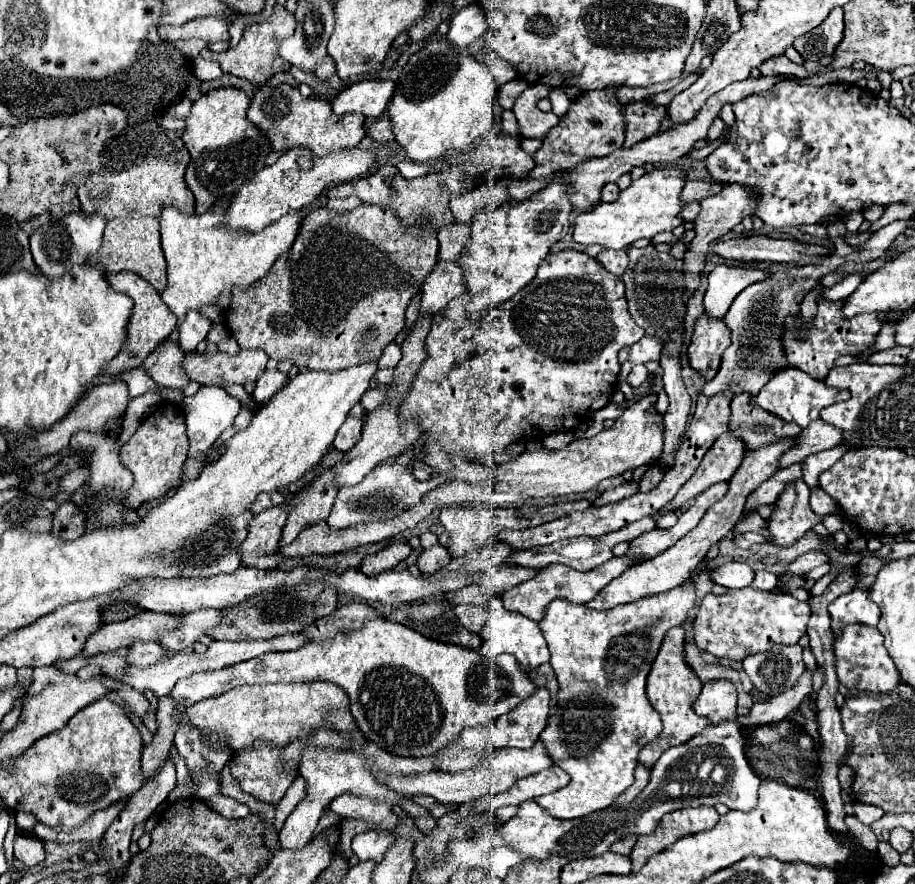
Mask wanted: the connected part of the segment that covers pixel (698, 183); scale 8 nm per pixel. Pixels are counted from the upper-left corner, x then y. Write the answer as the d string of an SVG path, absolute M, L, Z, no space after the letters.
M690 180L684 184L684 190L680 192L682 204L690 204L696 200L702 200L704 196L712 196L722 190L722 184L712 184L708 180Z

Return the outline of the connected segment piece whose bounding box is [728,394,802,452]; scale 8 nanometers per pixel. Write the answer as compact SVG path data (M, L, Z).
M748 394L734 396L730 410L732 416L728 422L728 432L744 442L746 452L764 444L774 444L782 438L796 438L802 430L798 424L784 424L784 420L776 420L770 412L762 412L762 408L756 408L750 402Z

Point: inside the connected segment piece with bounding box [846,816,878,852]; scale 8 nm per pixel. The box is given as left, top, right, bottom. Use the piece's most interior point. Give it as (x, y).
(862, 834)

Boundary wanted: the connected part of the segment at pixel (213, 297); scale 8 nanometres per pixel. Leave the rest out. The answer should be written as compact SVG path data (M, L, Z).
M164 208L164 210L162 210L162 216L160 216L160 238L162 238L162 250L164 250L164 256L166 256L166 262L168 262L168 286L166 286L166 288L164 288L164 292L162 292L162 294L160 294L160 296L162 296L162 300L164 300L164 302L166 302L166 304L168 304L168 306L170 306L170 310L172 310L172 312L174 312L174 314L176 314L176 318L178 318L178 322L182 322L182 320L184 320L184 316L186 316L186 312L188 312L188 310L192 310L192 308L194 308L194 310L198 310L198 308L202 308L202 306L217 306L217 307L219 307L219 308L221 308L221 309L227 309L227 308L228 308L228 306L226 306L226 308L222 308L222 306L218 306L218 304L216 304L216 300L220 300L220 296L224 296L224 294L226 294L226 292L230 292L230 301L231 301L231 293L232 293L232 288L234 288L234 286L238 286L238 288L248 288L248 286L250 286L250 284L254 284L254 282L256 282L256 280L260 280L260 278L262 278L262 276L266 276L266 274L268 274L268 270L270 270L270 268L272 268L272 264L274 264L274 260L276 260L276 258L278 258L278 256L280 256L280 254L284 254L284 252L286 252L286 250L288 250L288 248L290 248L290 246L292 246L292 242L294 242L294 238L296 238L296 232L298 232L298 228L300 228L300 220L302 220L302 216L300 216L300 214L298 214L298 212L292 212L292 214L288 214L288 216L282 216L282 218L280 218L280 220L278 220L278 222L274 222L274 224L270 224L270 226L268 226L268 228L264 228L264 230L260 230L260 232L256 232L256 234L254 234L254 232L228 232L228 228L224 228L224 226L222 226L222 218L224 218L224 210L216 210L216 212L212 212L212 210L210 210L210 212L206 212L206 214L204 214L204 216L196 216L196 214L194 214L194 216L186 216L186 214L182 214L182 212L180 212L180 210L178 210L178 208Z

